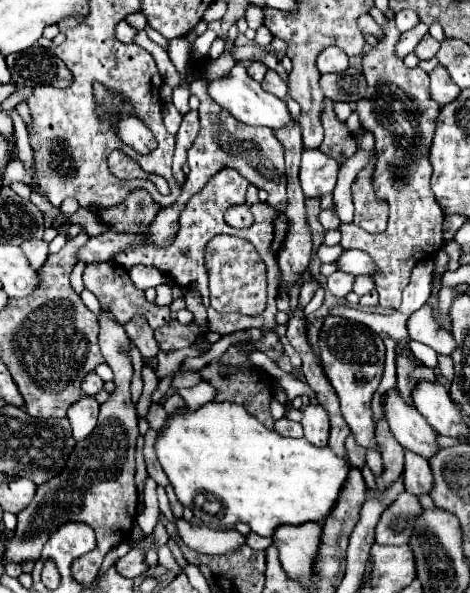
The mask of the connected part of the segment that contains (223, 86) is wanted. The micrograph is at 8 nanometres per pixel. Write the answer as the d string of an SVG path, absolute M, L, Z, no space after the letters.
M235 65L227 77L217 79L217 81L209 81L209 97L213 97L213 101L217 101L227 113L231 113L233 117L237 117L237 121L243 121L245 125L253 125L253 127L269 127L269 129L281 129L287 127L291 123L291 113L287 111L287 105L277 99L275 95L267 93L261 89L261 85L257 81L253 81L247 75L247 69L243 65Z

